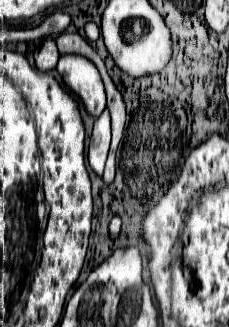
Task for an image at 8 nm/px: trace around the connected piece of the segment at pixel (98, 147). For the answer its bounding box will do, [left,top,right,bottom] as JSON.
[87,110,111,176]

